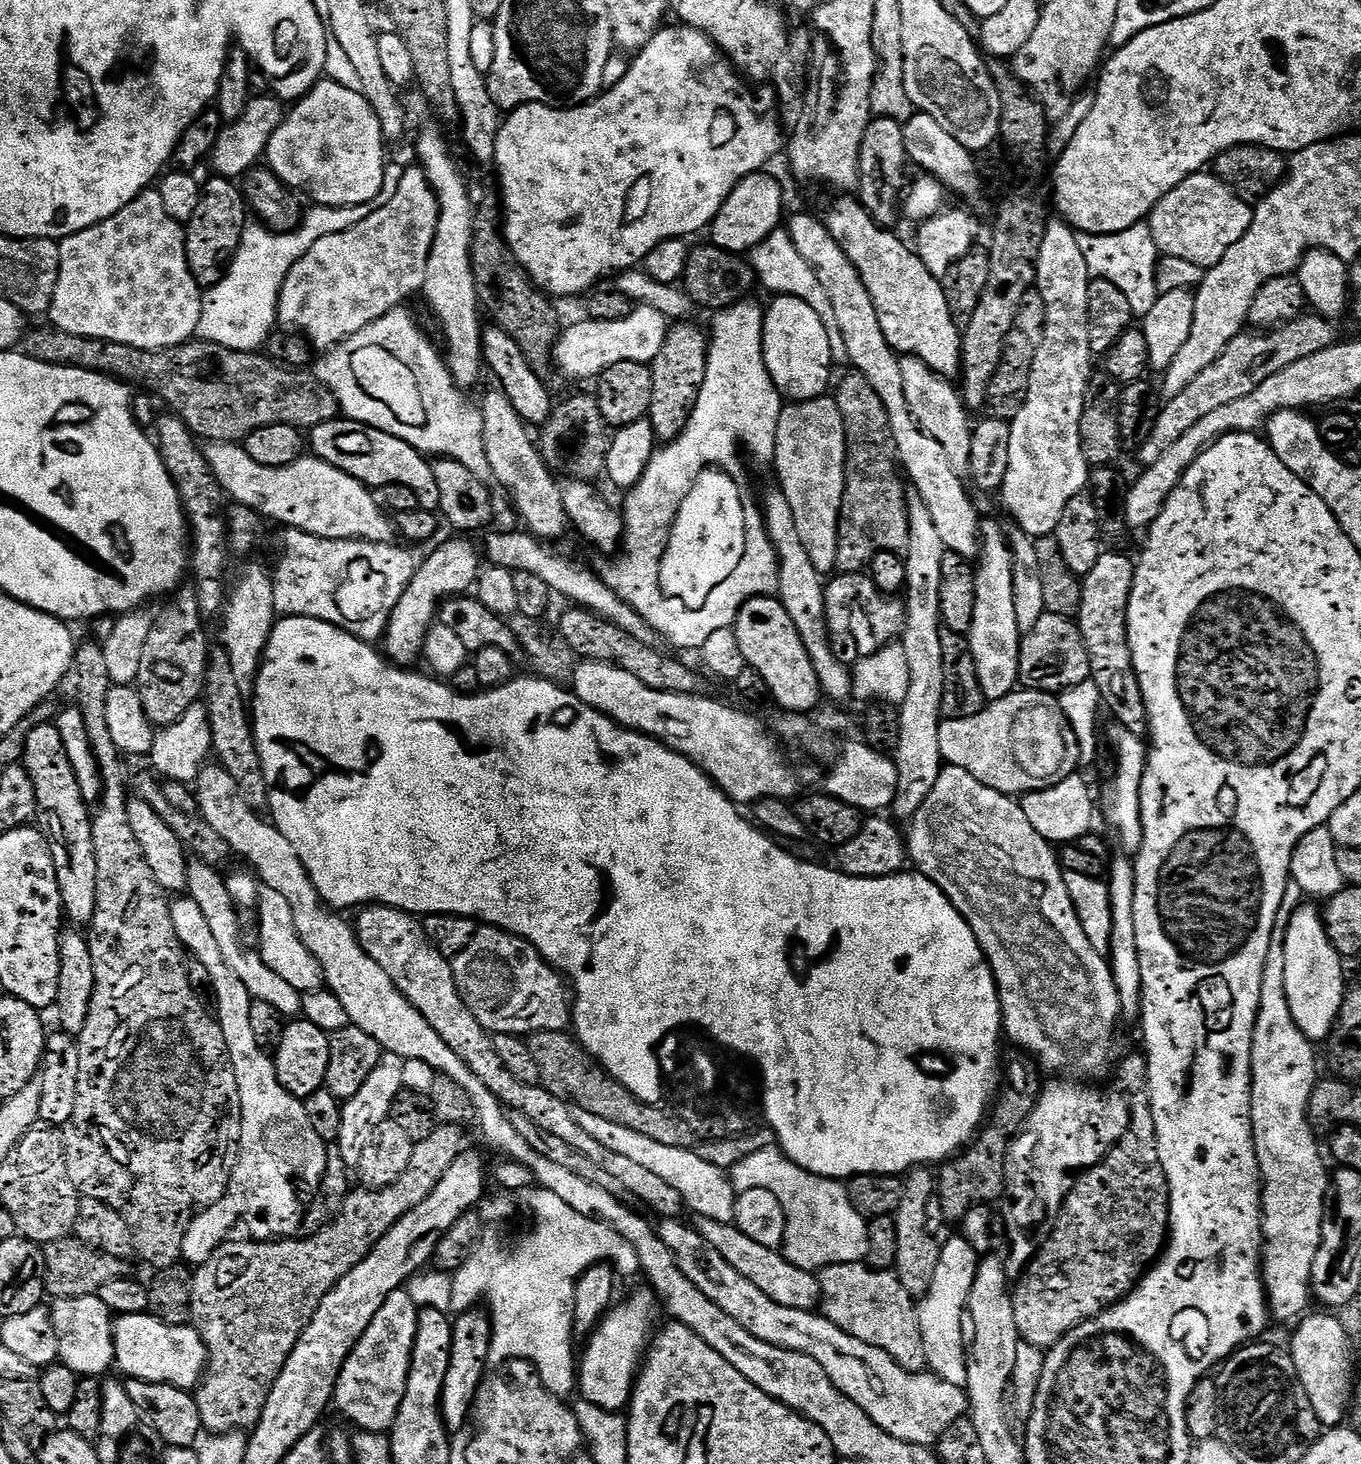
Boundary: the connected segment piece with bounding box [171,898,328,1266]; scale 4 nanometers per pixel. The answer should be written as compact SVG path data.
M190 898L173 899L171 905L174 930L178 934L181 944L198 962L202 962L202 966L206 966L206 970L210 970L212 992L214 997L216 996L214 1015L219 1020L220 1029L226 1038L228 1057L234 1066L234 1074L238 1078L238 1090L242 1102L242 1126L240 1127L238 1155L230 1168L226 1194L214 1206L197 1212L184 1235L183 1259L189 1265L199 1266L208 1261L212 1251L229 1239L228 1231L235 1224L245 1224L248 1227L247 1235L251 1239L261 1242L295 1237L301 1231L304 1213L308 1210L309 1202L320 1189L322 1174L326 1170L328 1148L324 1140L318 1138L318 1134L314 1134L314 1129L310 1127L303 1099L299 1096L291 1096L282 1086L282 1082L278 1082L273 1057L263 1052L258 1046L258 1042L254 1042L254 1029L250 1027L250 1006L253 998L246 990L246 986L242 986L242 982L238 982L238 978L230 970L230 966L226 966L226 962L222 958L222 949L218 947L214 933L210 931L210 925L206 922L205 915L202 914L202 906L198 906L198 902L194 902Z

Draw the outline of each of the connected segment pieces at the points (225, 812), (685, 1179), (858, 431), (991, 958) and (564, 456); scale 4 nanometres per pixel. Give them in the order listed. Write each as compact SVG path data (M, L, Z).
M209 762L205 764L203 770L198 774L194 782L196 801L200 804L199 815L203 816L218 834L222 834L224 841L228 843L229 849L236 852L244 860L249 860L256 867L256 872L260 875L260 884L270 890L278 890L286 902L290 902L292 913L294 914L294 924L300 935L300 940L324 971L324 983L327 991L333 992L342 1002L348 1015L348 1023L359 1030L364 1030L370 1034L376 1042L380 1043L384 1052L392 1052L395 1056L400 1056L404 1061L417 1060L426 1062L437 1074L443 1074L458 1082L466 1094L470 1094L470 1102L476 1107L476 1120L480 1124L480 1132L484 1135L484 1140L488 1144L493 1144L500 1152L505 1152L509 1161L517 1164L525 1164L531 1170L535 1183L544 1188L557 1198L562 1198L566 1206L578 1210L578 1214L586 1214L586 1218L600 1220L604 1224L612 1224L612 1212L621 1208L623 1201L606 1190L602 1186L594 1186L594 1182L586 1182L586 1178L578 1178L570 1170L565 1170L563 1166L557 1166L555 1162L550 1162L547 1158L542 1158L542 1154L535 1152L514 1130L509 1113L490 1090L486 1090L486 1085L474 1075L474 1070L434 1034L434 1026L418 1014L411 1002L405 998L394 986L390 974L366 954L366 950L360 945L360 940L356 936L356 929L351 923L343 920L339 911L333 910L329 905L321 900L306 866L302 866L302 858L298 858L298 850L290 846L290 841L286 839L286 834L282 834L276 825L264 820L259 811L242 798L238 790L238 782L230 778L230 774L219 763Z
M572 1108L574 1118L590 1138L598 1138L602 1146L638 1162L638 1166L646 1166L646 1170L658 1174L662 1182L674 1186L678 1190L681 1201L693 1208L696 1216L705 1216L723 1224L732 1219L732 1210L736 1205L737 1193L734 1191L731 1179L726 1175L725 1169L710 1166L710 1162L702 1162L694 1150L675 1148L674 1146L661 1146L651 1138L645 1138L635 1130L626 1130L626 1126L614 1126L614 1122L606 1122L606 1118L598 1118L594 1114L586 1114L586 1110Z
M855 370L849 371L834 392L834 398L842 410L844 425L847 426L847 480L842 498L840 525L838 526L838 558L836 566L840 572L864 572L879 552L907 552L910 542L908 525L908 498L906 484L902 479L897 454L897 443L889 430L889 418L882 398L865 376Z
M949 764L941 767L938 782L934 782L934 790L930 790L930 798L922 802L922 806L912 816L907 828L906 847L911 863L914 862L920 867L917 868L919 875L925 876L927 880L933 880L944 891L946 898L950 898L950 902L960 911L962 918L968 920L970 930L974 930L978 938L978 946L996 980L1003 1035L1007 1039L1009 1036L1020 1050L1031 1054L1045 1073L1052 1072L1048 1074L1081 1072L1082 1075L1088 1076L1091 1072L1100 1072L1103 1068L1110 1067L1112 1055L1116 1052L1116 1023L1122 1020L1120 991L1112 977L1112 965L1105 957L1100 956L1098 950L1094 950L1094 946L1090 946L1090 942L1086 939L1086 933L1082 931L1082 922L1078 922L1078 914L1074 910L1074 902L1070 902L1070 890L1066 890L1065 871L1060 866L1057 849L1049 840L1042 838L1042 834L1038 834L1034 826L1030 826L1030 818L1026 818L1026 810L1022 810L1020 800L1002 794L998 790L990 790L990 786L982 786L982 782L974 778L974 774L966 774L966 770Z
M595 395L576 396L573 400L564 400L552 409L552 416L543 424L538 432L540 456L557 477L569 480L599 481L605 475L607 466L607 450L610 441L610 425L602 418L602 410L598 410Z

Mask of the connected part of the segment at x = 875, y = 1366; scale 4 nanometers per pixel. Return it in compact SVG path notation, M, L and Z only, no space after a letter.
M689 1232L684 1244L696 1255L696 1261L686 1268L689 1279L723 1312L762 1342L814 1358L826 1370L834 1386L846 1398L856 1402L886 1434L902 1442L935 1446L954 1422L965 1417L968 1393L964 1388L950 1386L950 1382L938 1378L930 1370L902 1370L902 1366L898 1366L886 1350L878 1350L878 1346L870 1346L846 1334L819 1311L806 1312L790 1306L778 1306L778 1302L762 1294L750 1278L738 1274L738 1270L723 1260L719 1252L708 1247L699 1232Z

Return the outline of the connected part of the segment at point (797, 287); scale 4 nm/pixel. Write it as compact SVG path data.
M781 226L774 229L766 239L758 242L758 246L754 246L747 253L746 259L752 265L752 271L755 272L761 289L764 287L766 291L772 292L773 297L802 298L802 302L806 302L806 306L810 306L810 310L814 310L814 314L822 318L822 326L826 326L826 338L830 338L833 365L847 365L846 342L842 339L842 330L838 330L838 321L834 319L834 310L830 306L830 294L826 294L826 286L818 282L818 274L814 274L810 262L806 262L802 254L798 254L798 246L794 246L794 238L790 238L787 227Z

